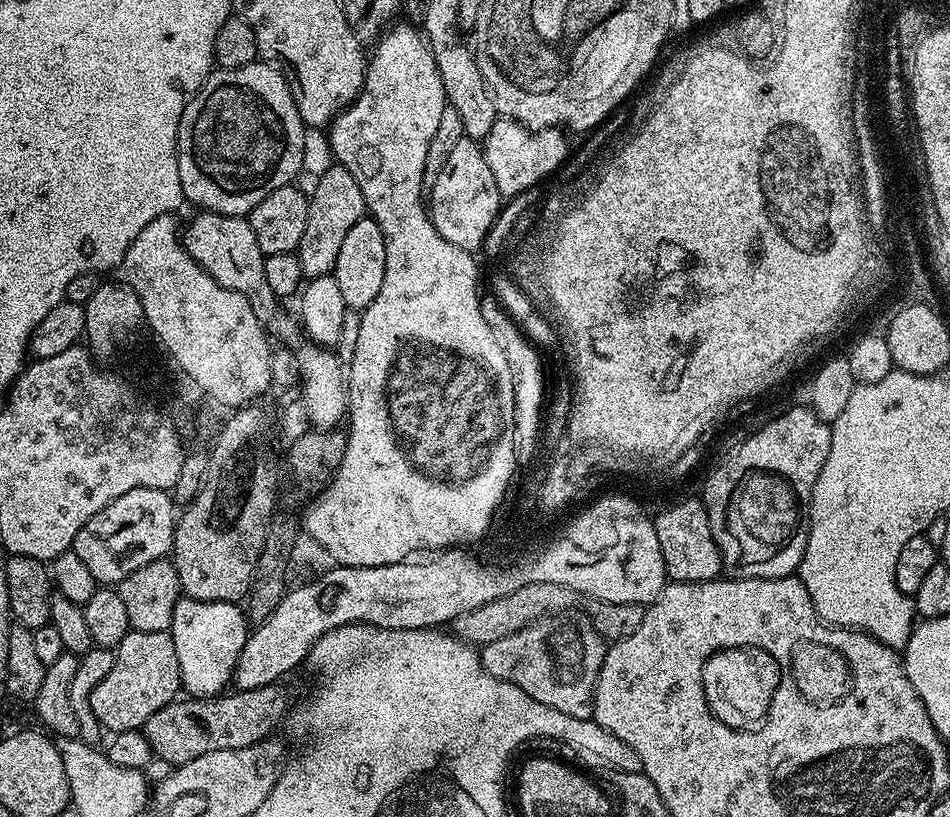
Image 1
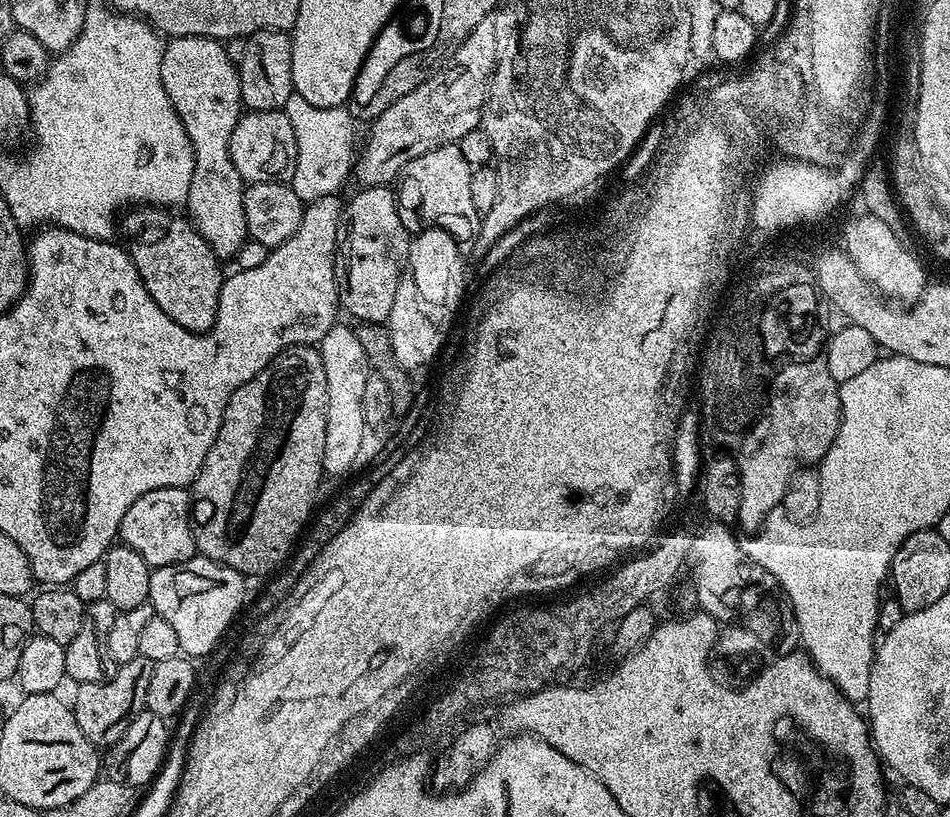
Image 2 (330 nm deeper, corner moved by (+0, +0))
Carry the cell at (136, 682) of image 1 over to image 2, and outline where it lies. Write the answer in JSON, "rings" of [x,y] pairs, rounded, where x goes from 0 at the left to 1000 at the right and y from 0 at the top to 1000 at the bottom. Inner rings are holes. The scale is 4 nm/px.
{"rings":[[[146,802],[141,805],[141,810],[125,814],[119,827],[117,824],[105,836],[86,837],[79,843],[80,858],[75,858],[74,865],[86,898],[91,898],[95,909],[102,913],[122,911],[128,903],[128,898],[133,898],[139,878],[153,870],[154,840],[158,840],[160,815],[160,809]]]}

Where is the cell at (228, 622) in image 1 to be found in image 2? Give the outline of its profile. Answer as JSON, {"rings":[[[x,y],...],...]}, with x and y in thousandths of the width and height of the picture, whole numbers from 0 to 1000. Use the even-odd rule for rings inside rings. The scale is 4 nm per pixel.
{"rings":[[[209,678],[191,690],[159,696],[159,701],[156,738],[160,741],[161,750],[179,761],[183,776],[187,776],[191,799],[207,805],[225,797],[257,739],[258,706],[237,690]]]}

